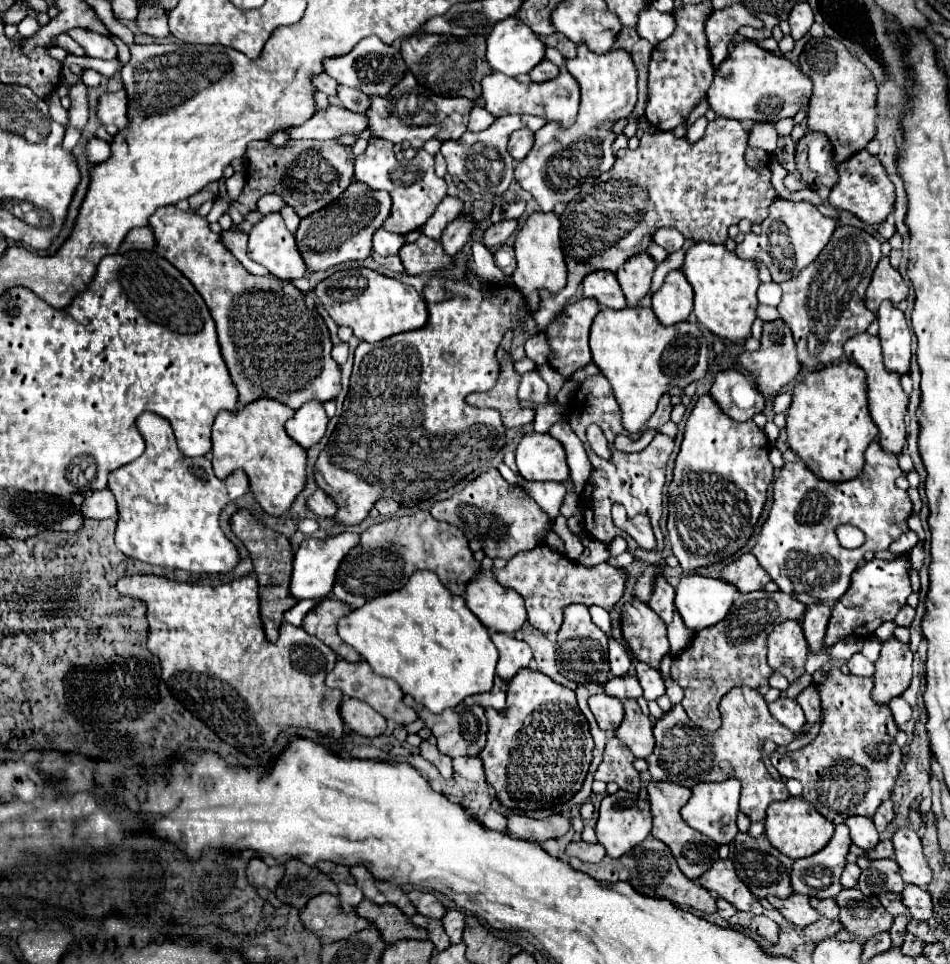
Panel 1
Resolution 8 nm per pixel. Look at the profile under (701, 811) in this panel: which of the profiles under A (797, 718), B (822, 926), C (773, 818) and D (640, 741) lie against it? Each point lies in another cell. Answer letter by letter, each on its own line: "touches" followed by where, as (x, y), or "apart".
A: apart
B: apart
C: apart
D: apart

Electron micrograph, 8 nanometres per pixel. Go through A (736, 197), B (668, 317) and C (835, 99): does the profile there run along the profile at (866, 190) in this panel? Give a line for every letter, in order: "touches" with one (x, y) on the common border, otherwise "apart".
A: apart
B: apart
C: touches (850, 155)

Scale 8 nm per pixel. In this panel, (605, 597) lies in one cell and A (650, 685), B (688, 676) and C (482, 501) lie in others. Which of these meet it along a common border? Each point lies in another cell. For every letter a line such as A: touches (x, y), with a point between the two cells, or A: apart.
A: apart
B: apart
C: touches (523, 551)

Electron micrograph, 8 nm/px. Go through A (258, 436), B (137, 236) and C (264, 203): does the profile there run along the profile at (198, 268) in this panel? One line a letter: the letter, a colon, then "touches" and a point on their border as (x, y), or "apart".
A: touches (269, 398)
B: touches (155, 235)
C: apart

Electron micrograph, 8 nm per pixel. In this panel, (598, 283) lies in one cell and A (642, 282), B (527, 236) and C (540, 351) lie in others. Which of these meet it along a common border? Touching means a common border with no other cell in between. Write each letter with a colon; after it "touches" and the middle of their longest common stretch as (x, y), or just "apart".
A: touches (621, 289)
B: apart
C: apart

